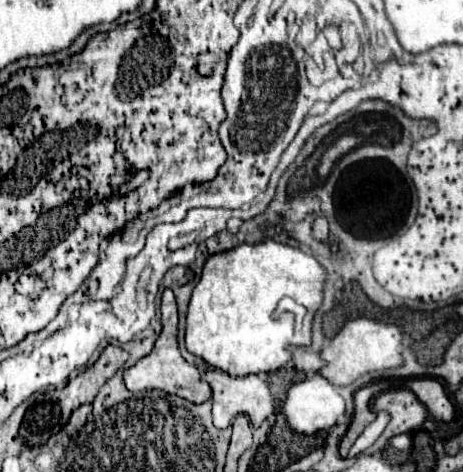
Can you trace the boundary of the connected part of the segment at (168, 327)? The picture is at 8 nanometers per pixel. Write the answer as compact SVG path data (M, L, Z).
M165 289L163 291L163 303L161 303L161 323L163 323L163 331L159 335L159 339L155 341L155 347L153 351L139 359L133 367L125 369L123 373L123 379L125 379L125 385L129 391L145 391L145 389L161 389L161 391L167 391L171 395L177 395L181 399L187 399L191 403L205 403L209 397L211 397L211 387L209 383L205 383L199 375L199 371L189 365L181 353L179 353L179 347L177 342L178 333L178 307L175 303L175 295L171 289Z

